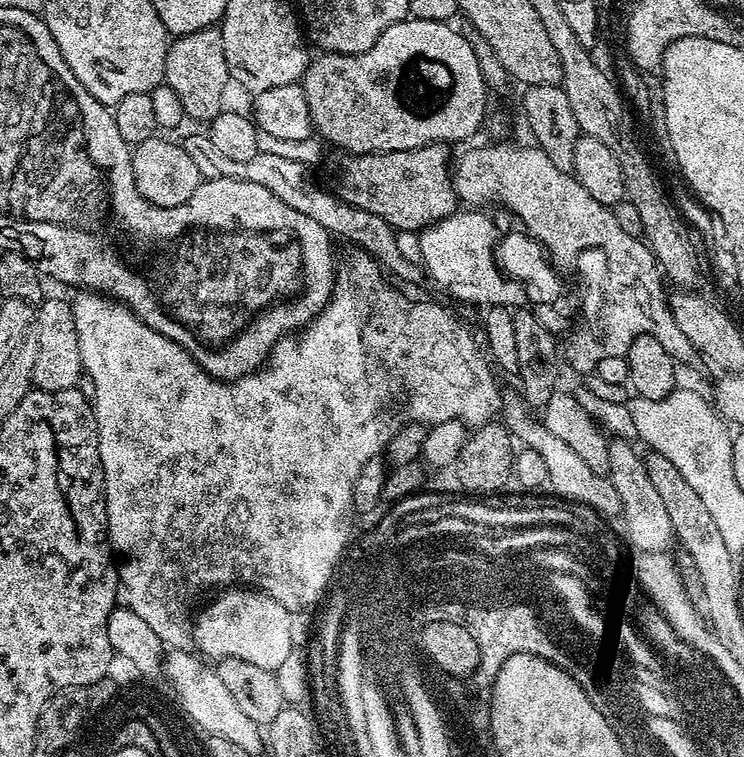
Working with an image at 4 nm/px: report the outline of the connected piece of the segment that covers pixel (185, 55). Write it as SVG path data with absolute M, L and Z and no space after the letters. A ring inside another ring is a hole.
M219 27L194 30L194 34L175 37L168 45L164 84L176 95L180 108L192 120L210 122L225 107L224 91L230 85L226 50L222 50Z

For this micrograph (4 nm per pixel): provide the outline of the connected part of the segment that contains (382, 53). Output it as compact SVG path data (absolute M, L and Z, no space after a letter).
M405 18L386 26L386 30L374 42L374 46L365 52L358 54L338 54L337 52L325 52L317 55L309 63L308 69L304 71L302 77L302 87L306 96L306 106L310 106L310 118L315 135L321 141L333 144L336 148L344 148L345 153L359 154L361 152L393 152L394 150L414 150L424 147L427 144L445 144L450 140L468 140L476 131L481 131L485 123L486 110L484 107L490 99L490 91L484 83L482 71L479 70L478 60L474 56L474 49L463 31L459 27L451 28L451 23L442 20L417 20L415 18Z

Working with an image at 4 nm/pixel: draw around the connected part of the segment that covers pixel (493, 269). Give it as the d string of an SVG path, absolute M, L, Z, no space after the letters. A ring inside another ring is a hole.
M457 210L419 233L418 256L424 259L423 271L427 275L429 272L433 282L456 300L481 306L523 305L525 286L519 280L509 279L496 264L497 241L498 233L488 212Z

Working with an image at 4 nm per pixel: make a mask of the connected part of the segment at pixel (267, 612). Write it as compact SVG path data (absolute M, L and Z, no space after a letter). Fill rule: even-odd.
M232 586L221 591L213 604L204 608L201 616L194 620L194 644L201 657L212 662L221 660L241 660L242 662L254 662L254 666L262 666L266 670L276 672L292 656L292 620L293 613L288 611L282 602L274 602L265 592L257 592L255 588L247 586Z

